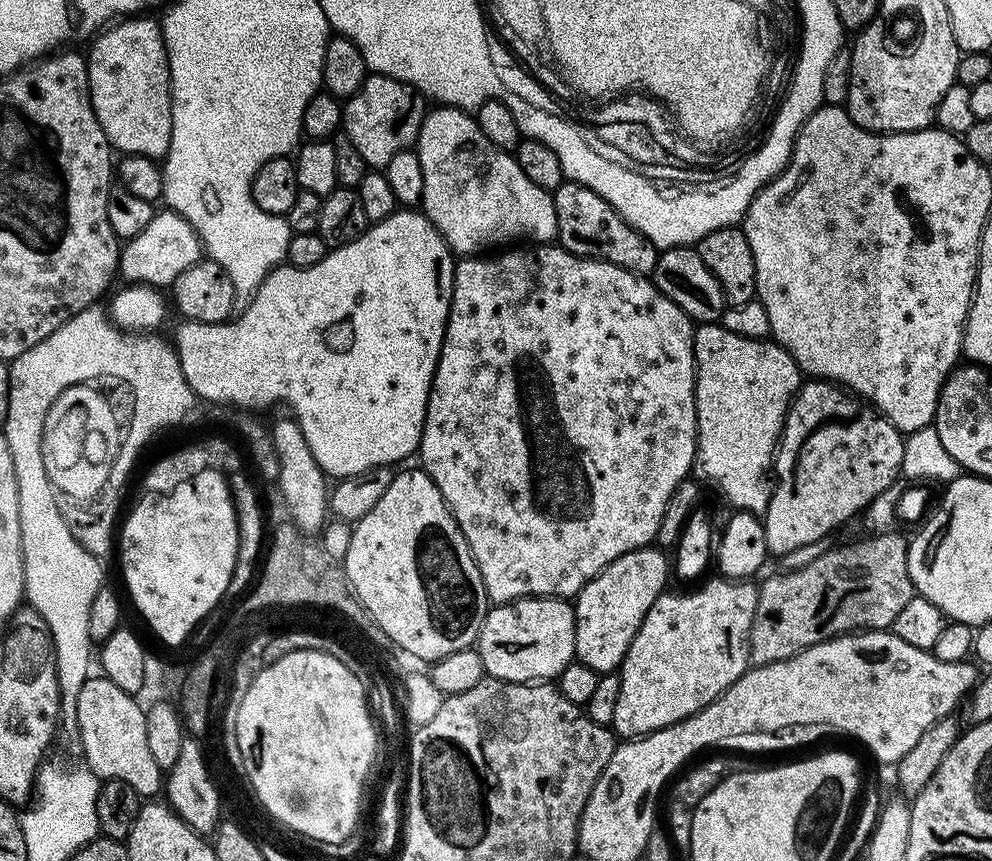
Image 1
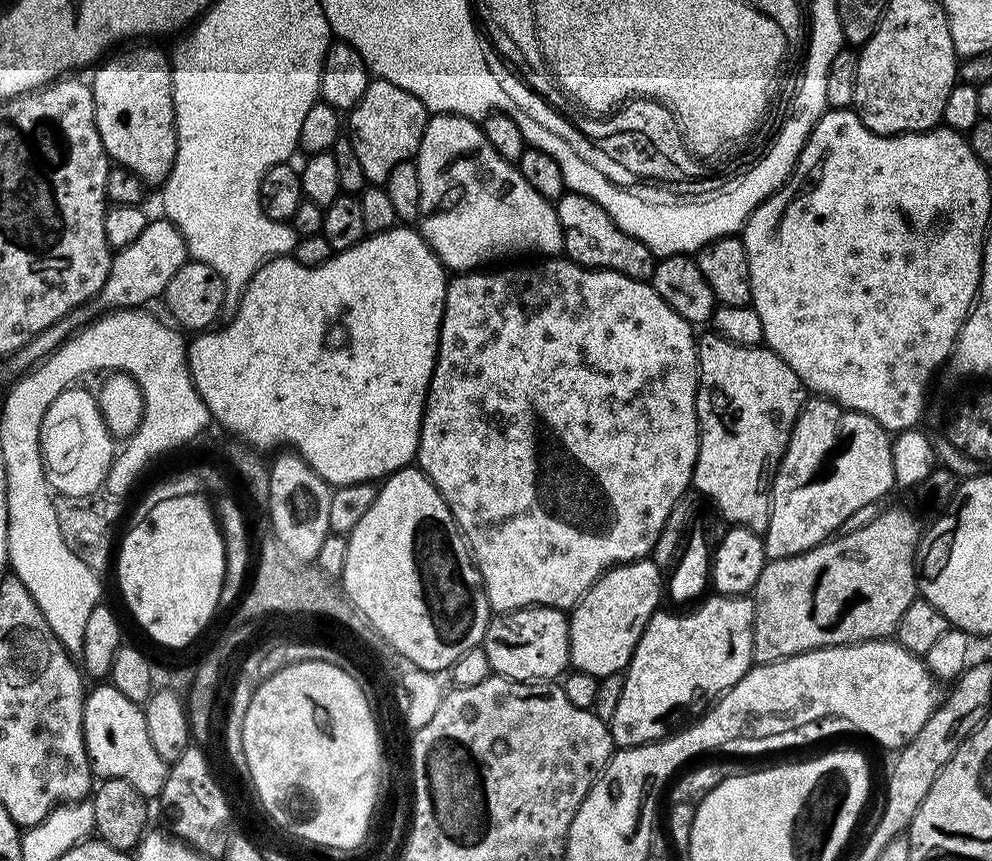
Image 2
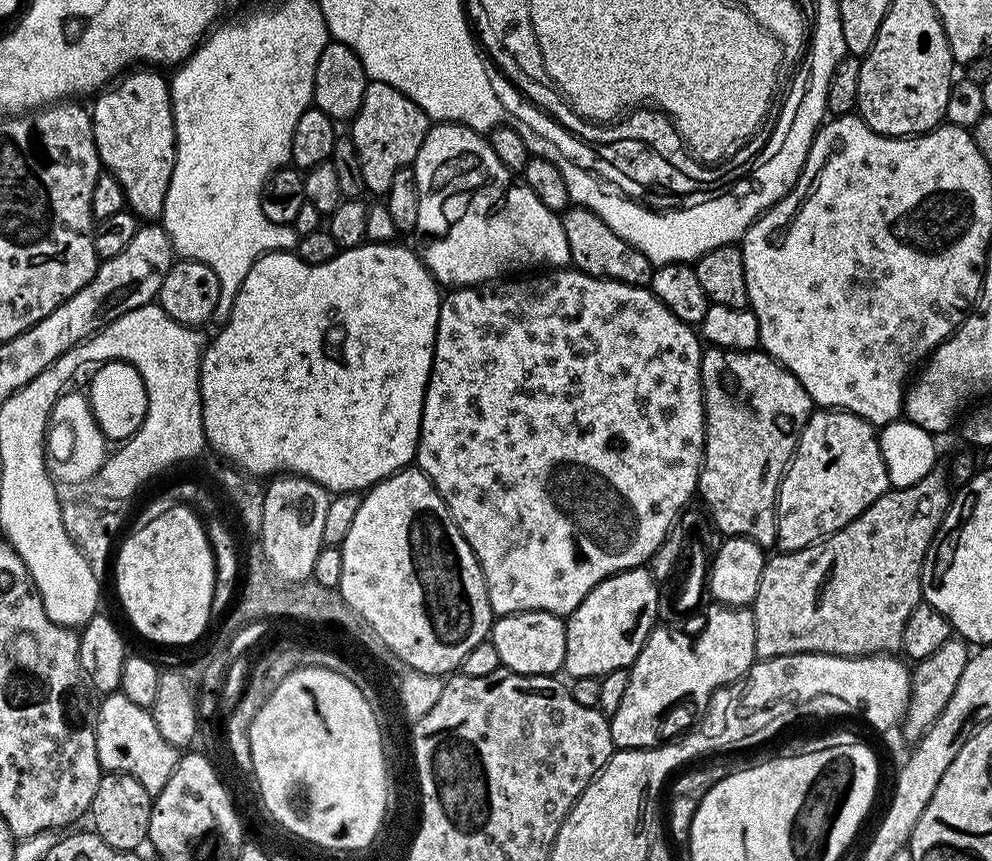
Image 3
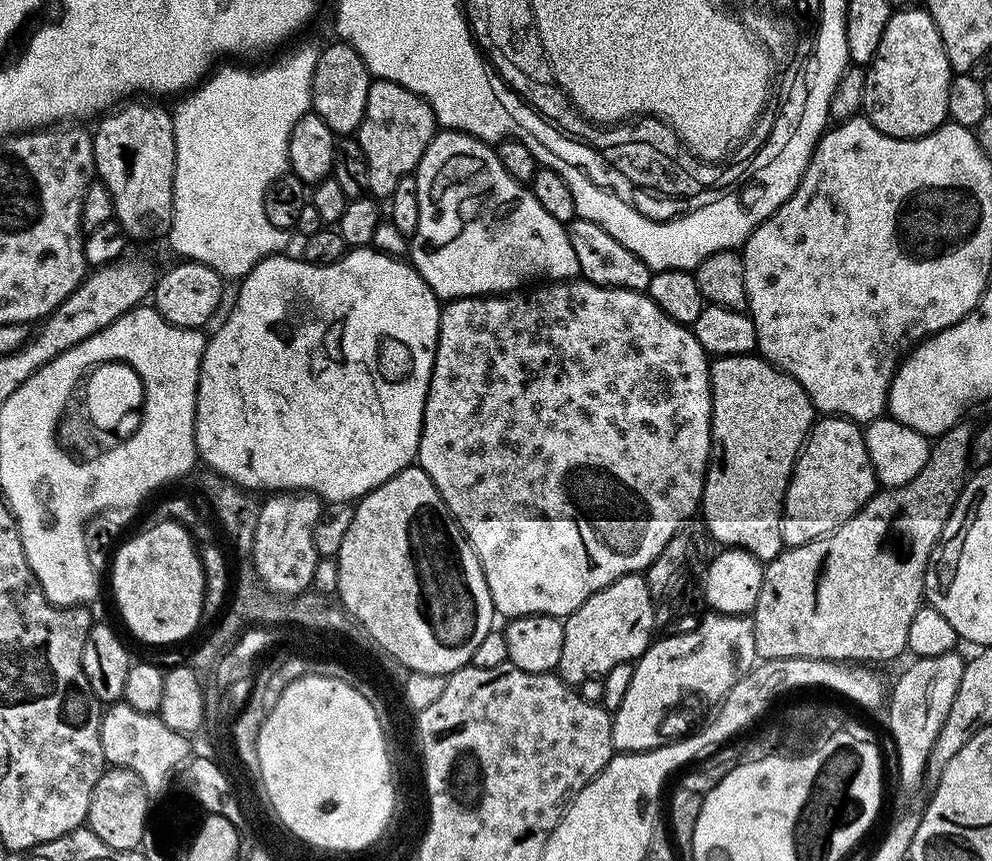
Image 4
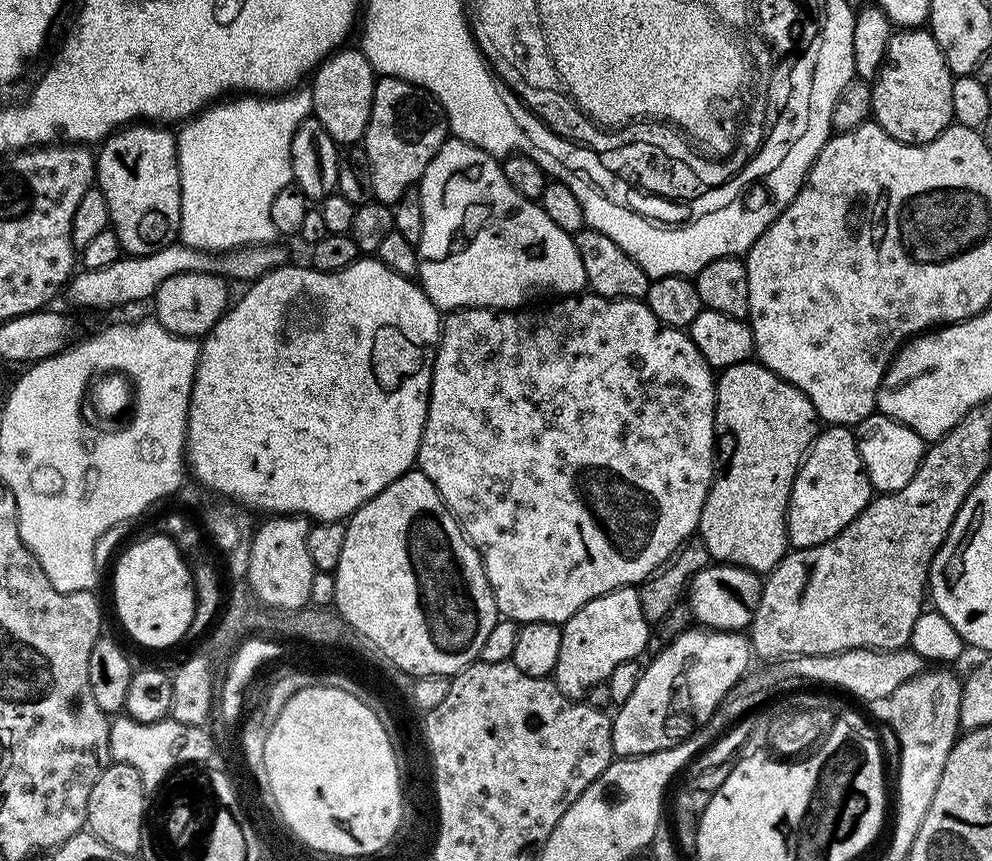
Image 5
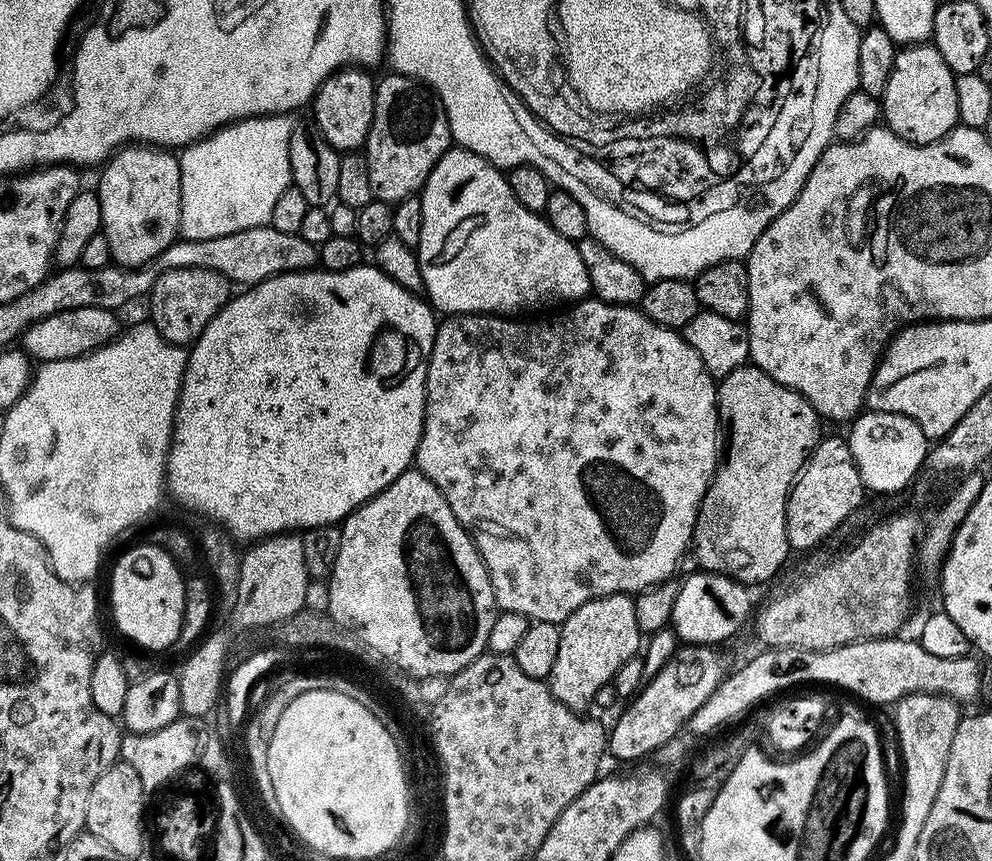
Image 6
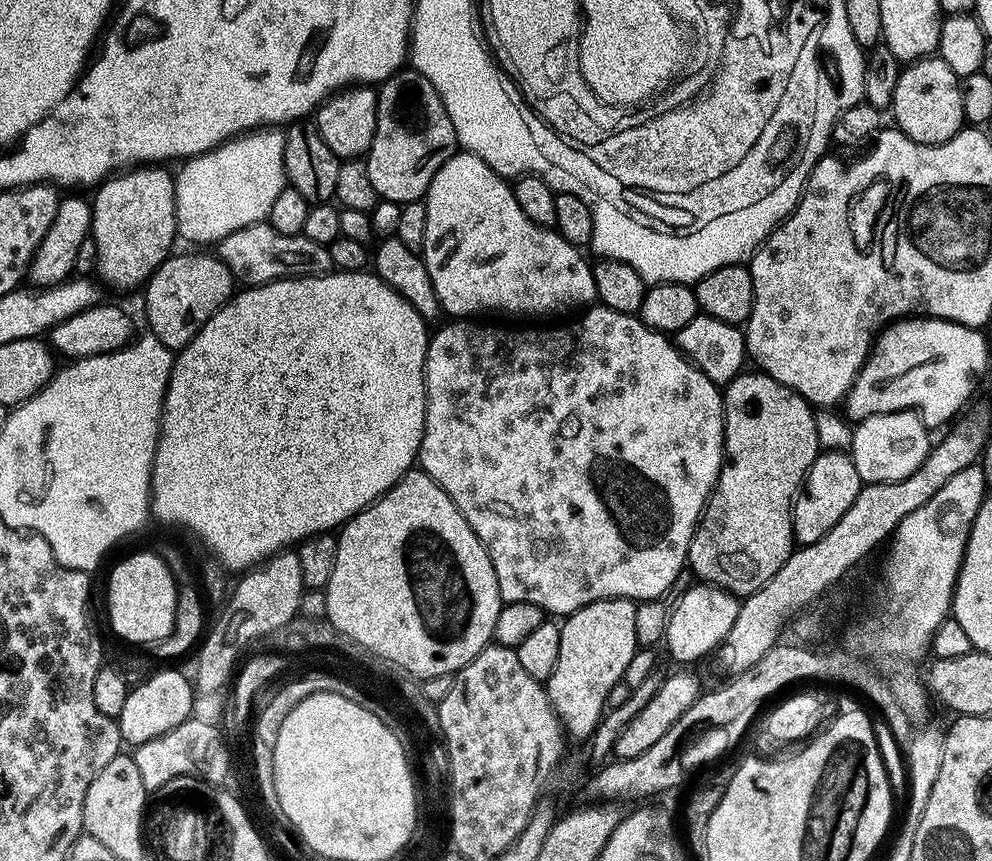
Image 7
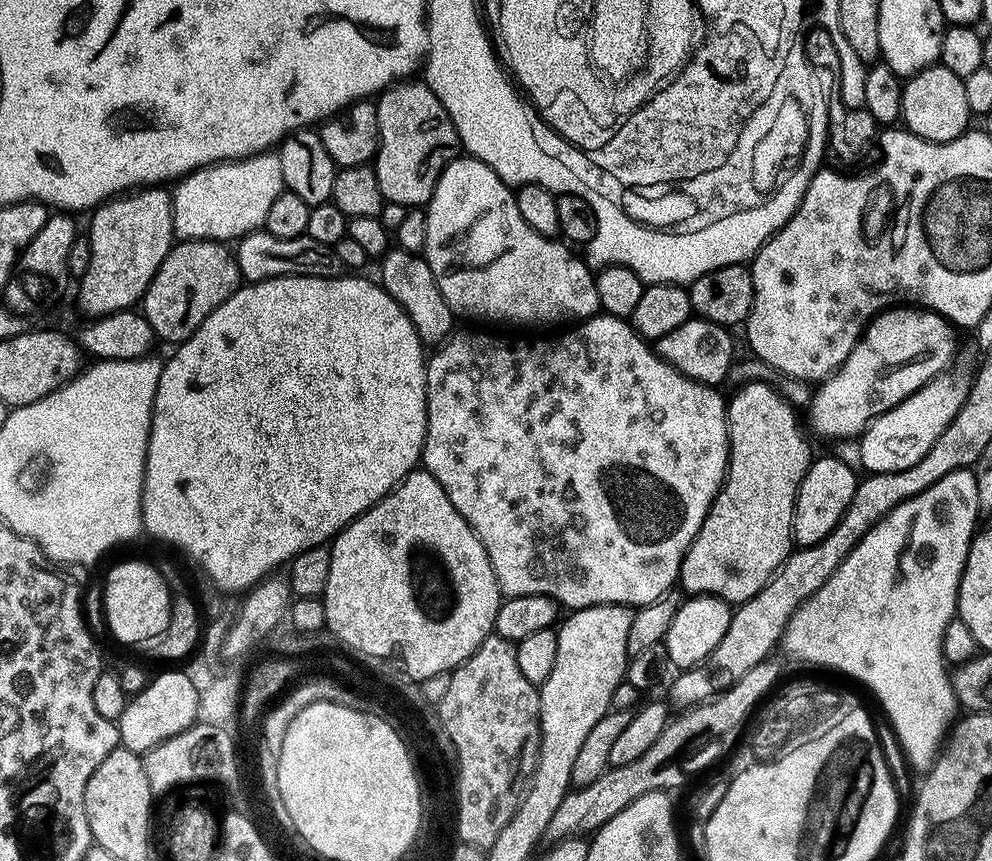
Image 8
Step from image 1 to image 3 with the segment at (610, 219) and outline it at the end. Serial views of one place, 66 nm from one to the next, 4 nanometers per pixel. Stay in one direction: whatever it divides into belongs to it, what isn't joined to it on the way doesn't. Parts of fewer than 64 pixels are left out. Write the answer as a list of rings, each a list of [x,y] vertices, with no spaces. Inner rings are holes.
[[[569,206],[560,216],[562,231],[566,234],[566,243],[570,245],[571,267],[580,272],[590,274],[594,278],[613,280],[614,282],[626,282],[630,286],[648,288],[652,282],[654,265],[642,250],[634,250],[630,242],[618,238],[598,214],[594,214],[589,208]]]

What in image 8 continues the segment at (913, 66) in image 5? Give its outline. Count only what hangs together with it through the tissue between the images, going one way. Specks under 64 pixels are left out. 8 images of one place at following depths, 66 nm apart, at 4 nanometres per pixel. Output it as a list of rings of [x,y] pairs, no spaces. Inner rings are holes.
[[[937,62],[931,68],[924,68],[918,74],[907,77],[903,85],[900,114],[907,131],[935,144],[945,144],[969,131],[968,120],[973,119],[973,114],[966,102],[963,76],[954,74],[954,70],[946,70],[943,64]]]

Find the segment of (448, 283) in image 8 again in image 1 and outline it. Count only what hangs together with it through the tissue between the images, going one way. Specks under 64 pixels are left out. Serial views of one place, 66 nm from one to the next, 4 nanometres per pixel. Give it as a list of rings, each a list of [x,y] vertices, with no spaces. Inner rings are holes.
[[[436,106],[436,109],[425,115],[420,127],[420,137],[414,145],[414,151],[422,162],[422,178],[424,179],[423,215],[448,245],[453,253],[461,252],[464,258],[472,258],[483,248],[492,248],[495,244],[508,246],[511,240],[531,242],[536,246],[544,246],[557,239],[556,215],[552,193],[542,190],[542,186],[534,186],[526,174],[522,174],[522,166],[518,166],[515,155],[511,151],[494,146],[486,134],[478,126],[475,115],[463,112],[460,106]]]

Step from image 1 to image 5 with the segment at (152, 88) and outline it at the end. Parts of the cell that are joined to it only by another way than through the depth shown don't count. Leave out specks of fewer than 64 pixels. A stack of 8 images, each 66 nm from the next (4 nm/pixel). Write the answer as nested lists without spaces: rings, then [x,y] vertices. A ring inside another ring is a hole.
[[[133,122],[115,132],[99,145],[98,151],[95,153],[96,162],[96,178],[95,187],[102,190],[102,194],[106,198],[106,206],[108,207],[108,222],[113,234],[118,238],[121,249],[130,256],[145,256],[146,254],[154,254],[154,250],[162,250],[162,246],[173,243],[180,235],[180,211],[182,210],[182,202],[180,201],[180,163],[178,162],[178,154],[176,153],[176,136],[168,133],[169,129],[164,126],[157,126],[152,122]]]

